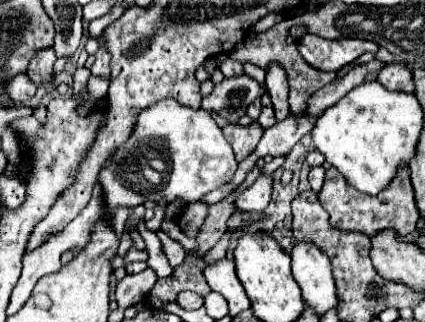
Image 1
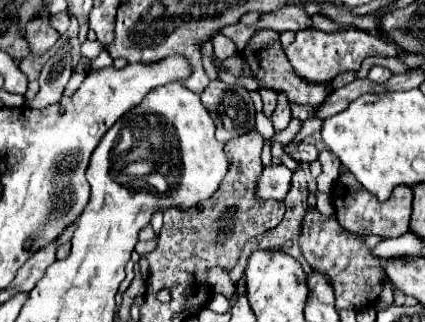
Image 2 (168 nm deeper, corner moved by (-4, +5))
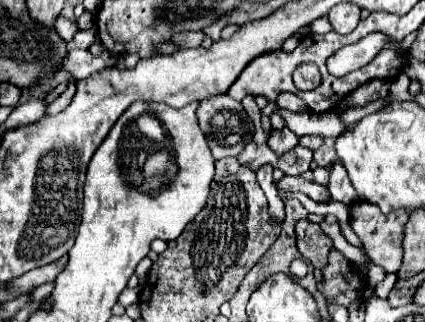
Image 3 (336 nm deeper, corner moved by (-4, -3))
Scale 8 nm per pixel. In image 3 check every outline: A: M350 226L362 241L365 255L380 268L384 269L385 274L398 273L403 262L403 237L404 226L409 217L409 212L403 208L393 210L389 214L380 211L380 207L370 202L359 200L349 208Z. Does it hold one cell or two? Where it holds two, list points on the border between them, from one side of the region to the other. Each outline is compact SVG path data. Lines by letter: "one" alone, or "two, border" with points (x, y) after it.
A: one

